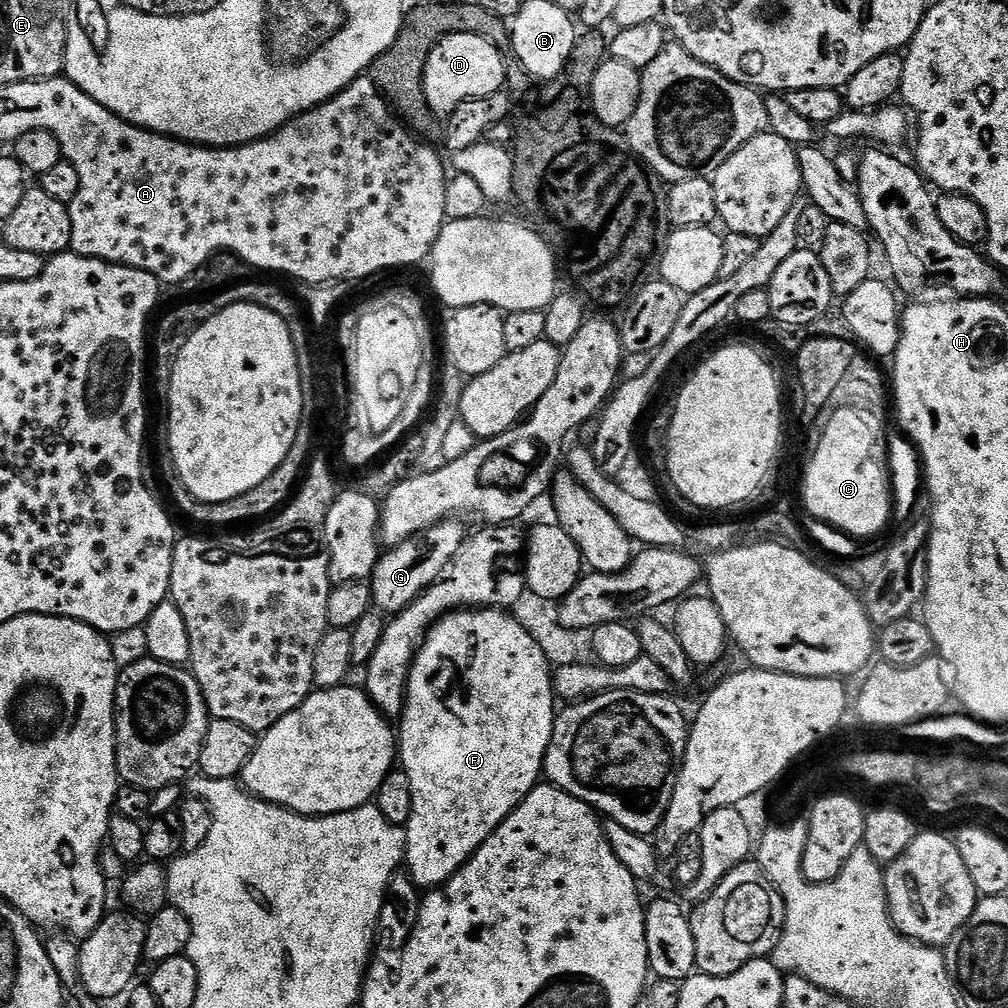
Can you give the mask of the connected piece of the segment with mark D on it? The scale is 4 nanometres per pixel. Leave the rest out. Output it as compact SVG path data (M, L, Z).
M474 34L443 36L434 46L424 67L424 93L430 110L441 118L452 115L453 110L467 100L485 99L501 91L504 85L505 53L490 42Z

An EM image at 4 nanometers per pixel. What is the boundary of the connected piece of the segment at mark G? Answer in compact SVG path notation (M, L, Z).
M463 523L436 524L427 532L413 536L407 543L385 551L376 563L376 570L370 581L373 605L385 614L399 614L432 588L449 571L450 565L466 545L464 528L460 524Z

